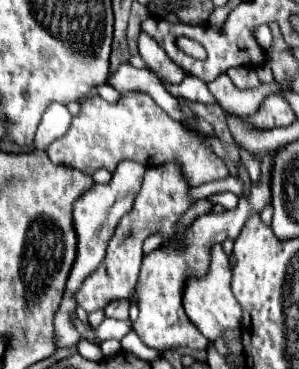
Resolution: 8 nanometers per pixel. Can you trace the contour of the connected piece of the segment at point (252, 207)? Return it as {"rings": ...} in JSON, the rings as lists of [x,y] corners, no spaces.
{"rings":[[[270,150],[262,156],[260,182],[252,184],[248,196],[240,196],[240,202],[234,210],[226,210],[226,212],[220,212],[220,214],[210,212],[206,216],[196,218],[190,232],[186,234],[186,248],[184,250],[158,248],[158,250],[144,256],[142,270],[140,270],[140,280],[138,280],[138,288],[136,288],[140,316],[134,322],[134,332],[142,338],[142,342],[146,346],[156,348],[160,352],[166,352],[168,348],[174,348],[174,346],[188,346],[188,348],[194,348],[194,350],[204,350],[206,348],[208,340],[202,336],[202,332],[198,332],[198,328],[194,328],[194,324],[190,322],[190,318],[186,316],[186,312],[182,308],[182,288],[184,288],[186,276],[206,274],[210,244],[224,242],[226,238],[234,240],[252,214],[260,214],[262,208],[272,204],[270,178],[272,178],[274,158],[276,158],[276,150]]]}

